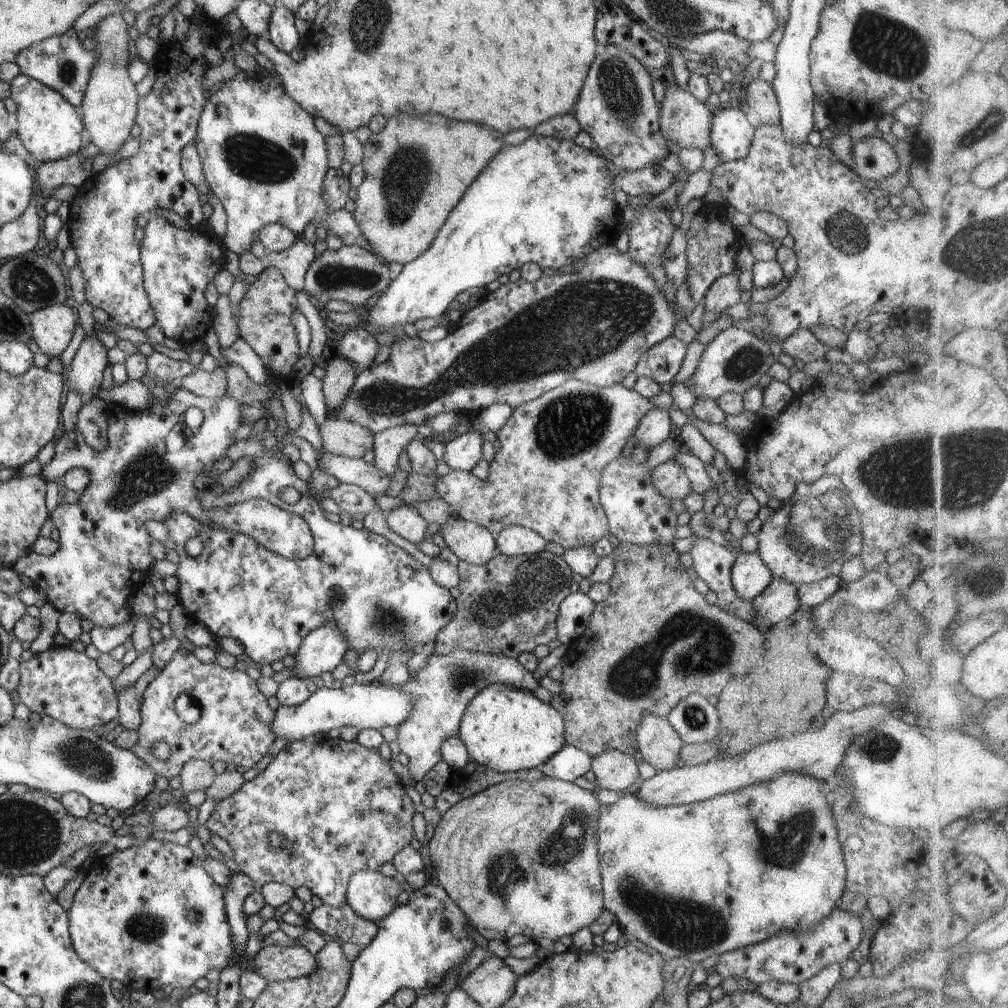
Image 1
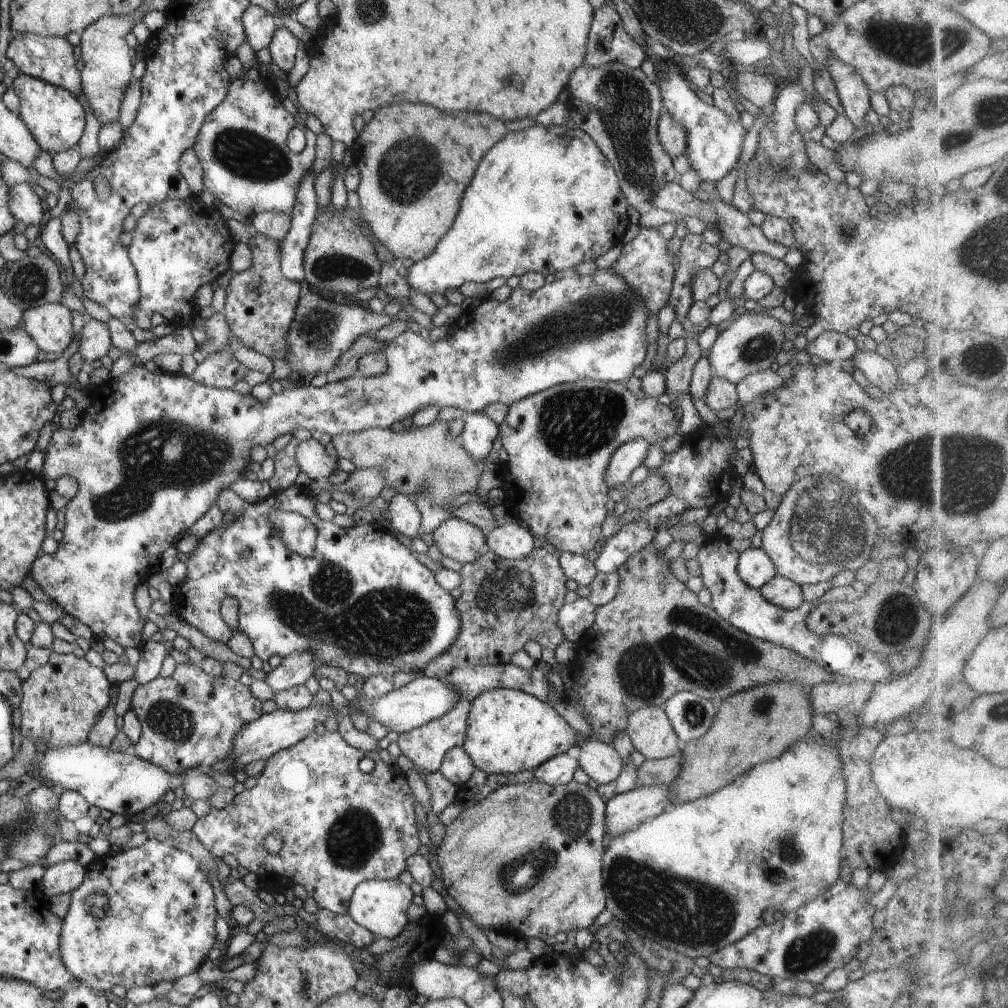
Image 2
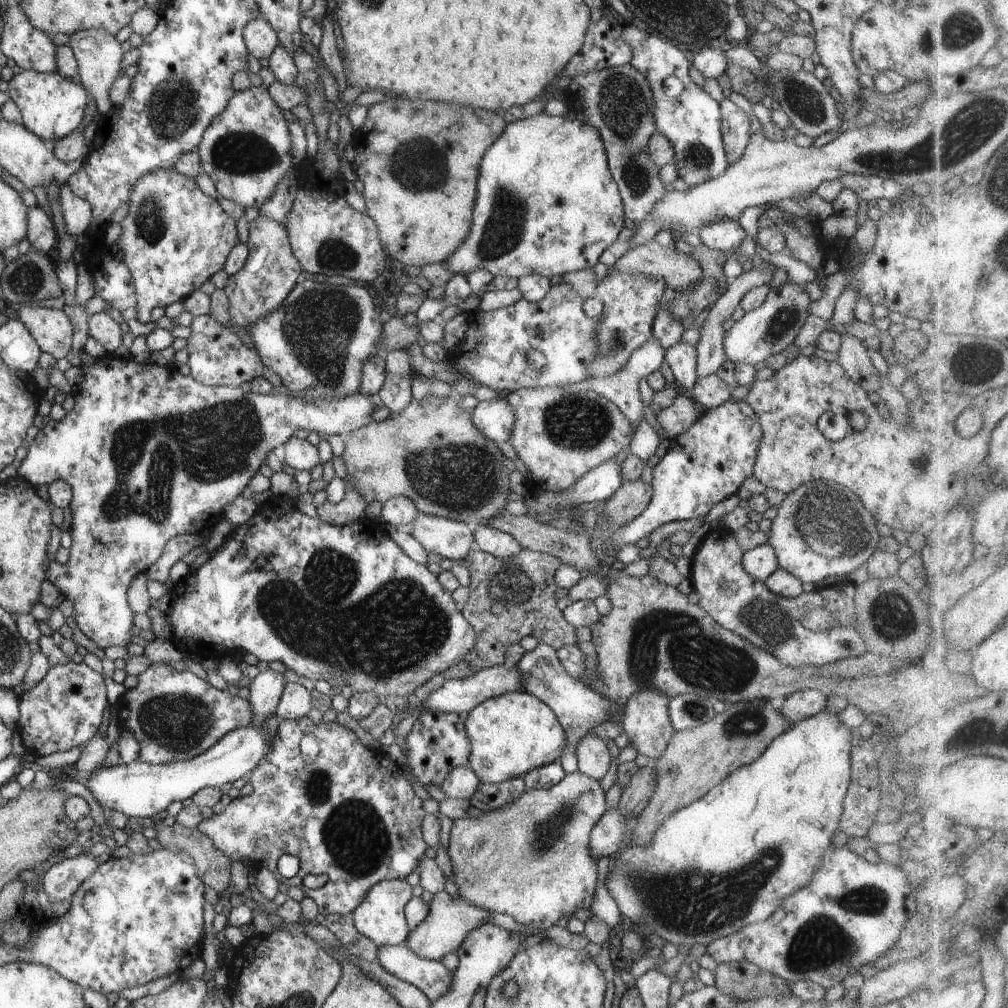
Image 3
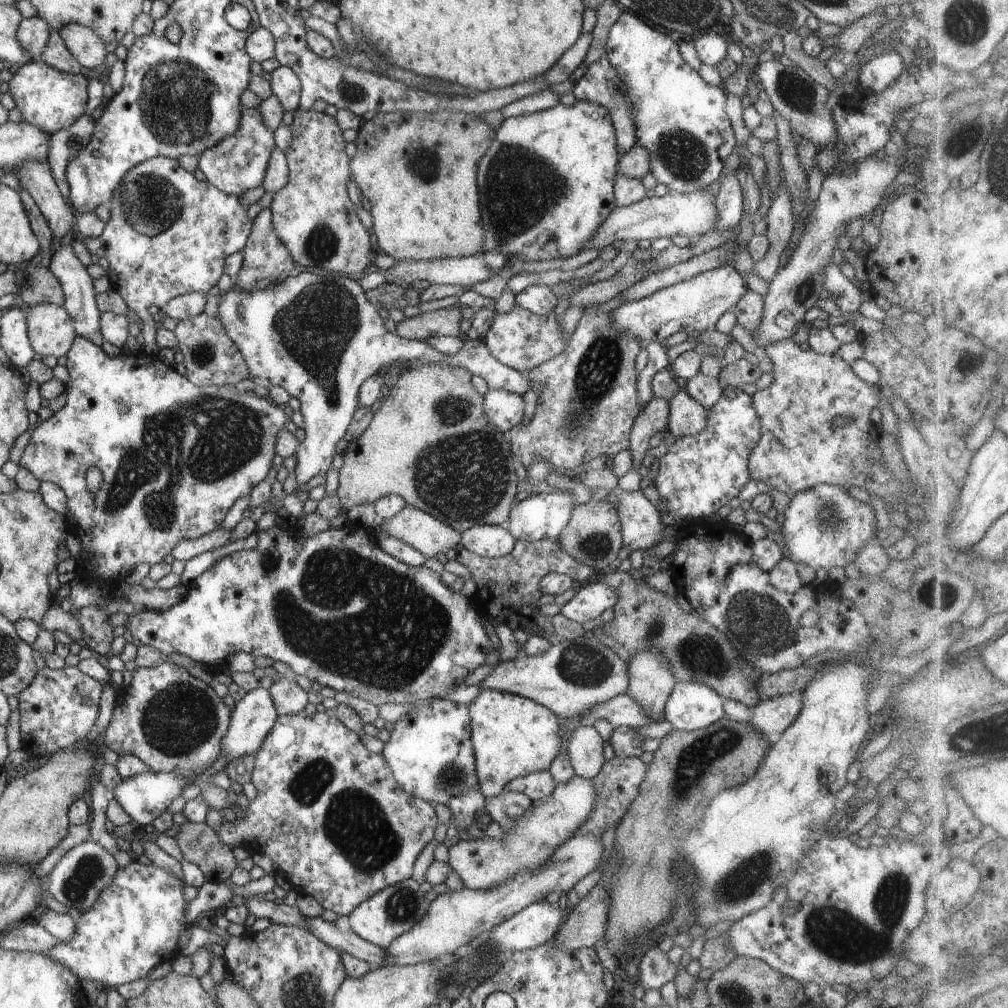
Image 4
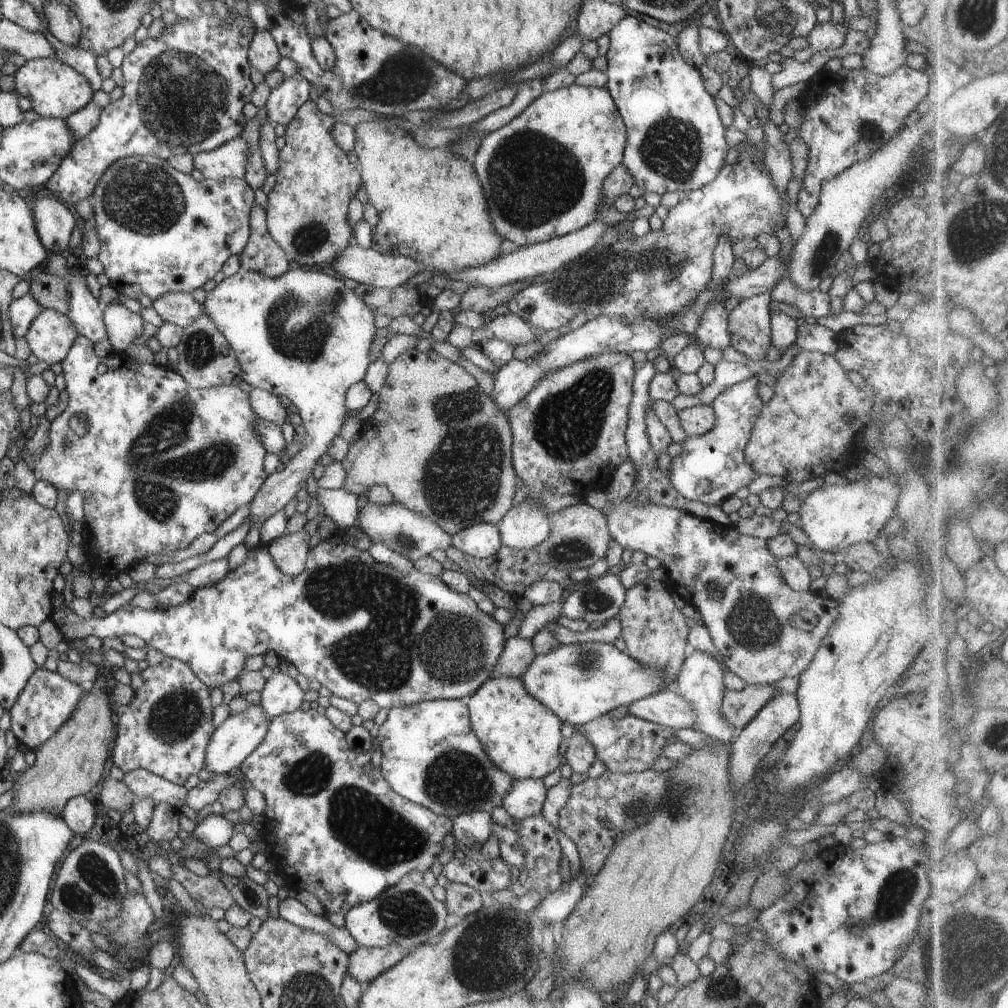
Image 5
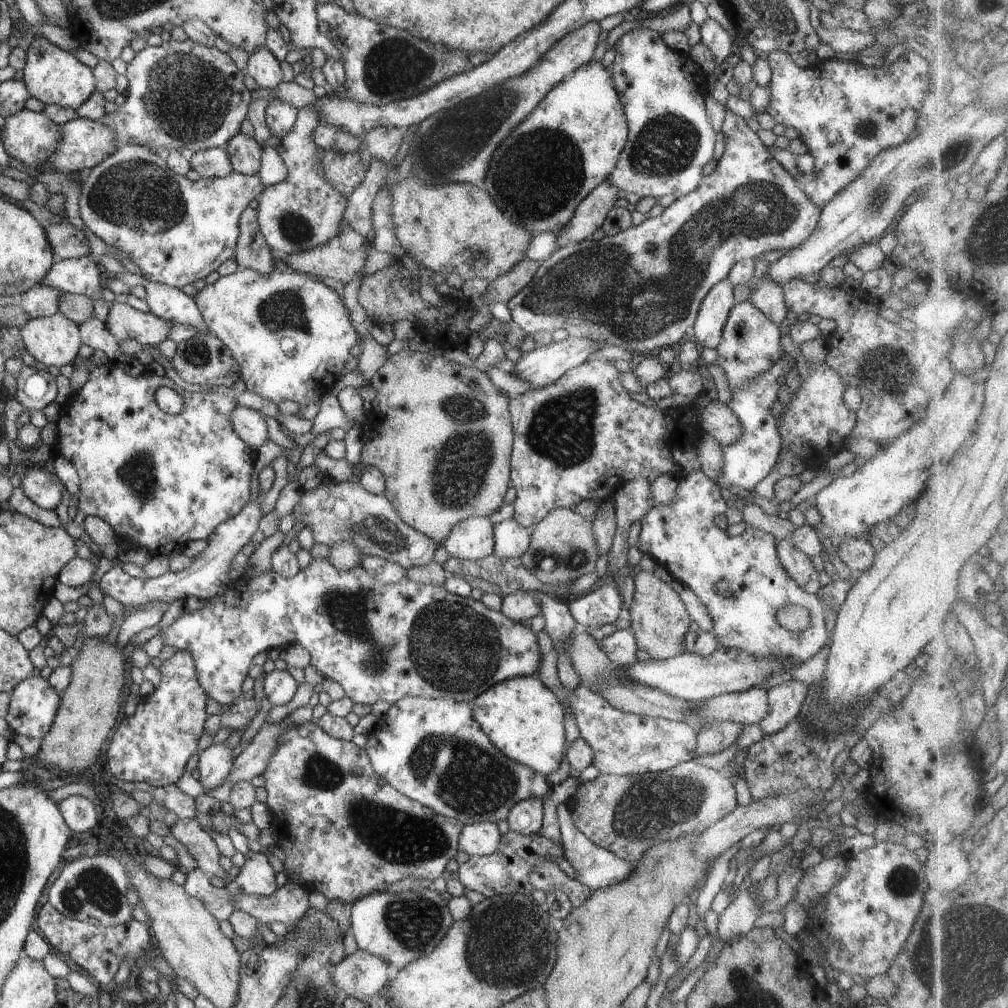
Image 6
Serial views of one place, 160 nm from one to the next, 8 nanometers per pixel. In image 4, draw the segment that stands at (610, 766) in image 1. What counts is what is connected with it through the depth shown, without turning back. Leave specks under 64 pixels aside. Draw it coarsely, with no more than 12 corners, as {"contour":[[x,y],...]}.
{"contour":[[592,725],[568,739],[575,774],[591,779],[605,763],[604,741]]}

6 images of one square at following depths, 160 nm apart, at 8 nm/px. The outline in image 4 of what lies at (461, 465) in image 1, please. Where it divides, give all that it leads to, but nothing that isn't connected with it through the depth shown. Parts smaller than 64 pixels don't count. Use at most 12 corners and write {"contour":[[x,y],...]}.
{"contour":[[490,389],[484,412],[498,430],[524,418],[522,395]]}

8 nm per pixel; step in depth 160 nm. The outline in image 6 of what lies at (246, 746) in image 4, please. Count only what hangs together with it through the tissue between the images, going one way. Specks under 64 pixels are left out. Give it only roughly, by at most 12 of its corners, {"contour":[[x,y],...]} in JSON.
{"contour":[[223,742],[200,751],[198,780],[206,792],[231,773],[232,750]]}

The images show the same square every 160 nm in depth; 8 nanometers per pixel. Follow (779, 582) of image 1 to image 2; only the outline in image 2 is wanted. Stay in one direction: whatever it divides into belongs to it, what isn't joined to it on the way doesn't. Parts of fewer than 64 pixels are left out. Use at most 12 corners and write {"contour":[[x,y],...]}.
{"contour":[[780,575],[759,592],[766,602],[796,610],[801,587]]}

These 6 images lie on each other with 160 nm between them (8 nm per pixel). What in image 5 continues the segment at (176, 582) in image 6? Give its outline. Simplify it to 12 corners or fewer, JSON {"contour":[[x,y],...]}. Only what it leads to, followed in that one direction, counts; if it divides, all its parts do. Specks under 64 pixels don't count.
{"contour":[[240,267],[202,306],[307,432],[242,524],[296,497],[348,418],[375,316],[319,268]]}

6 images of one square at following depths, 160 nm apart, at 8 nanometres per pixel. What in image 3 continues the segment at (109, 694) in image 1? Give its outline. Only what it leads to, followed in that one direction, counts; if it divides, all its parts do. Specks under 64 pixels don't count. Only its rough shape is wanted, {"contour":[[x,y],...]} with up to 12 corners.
{"contour":[[67,660],[19,697],[26,753],[87,743],[104,676]]}

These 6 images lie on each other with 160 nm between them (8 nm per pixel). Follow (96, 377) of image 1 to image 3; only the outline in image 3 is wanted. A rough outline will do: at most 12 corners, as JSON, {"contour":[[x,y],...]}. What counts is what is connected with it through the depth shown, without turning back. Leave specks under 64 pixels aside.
{"contour":[[107,313],[88,318],[89,336],[120,353],[122,328]]}

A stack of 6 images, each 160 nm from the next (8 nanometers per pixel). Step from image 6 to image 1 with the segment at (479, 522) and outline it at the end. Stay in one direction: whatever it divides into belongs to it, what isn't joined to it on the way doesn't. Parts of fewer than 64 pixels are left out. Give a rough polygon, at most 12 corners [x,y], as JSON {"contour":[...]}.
{"contour":[[520,525],[496,536],[497,552],[509,557],[541,553],[546,540]]}

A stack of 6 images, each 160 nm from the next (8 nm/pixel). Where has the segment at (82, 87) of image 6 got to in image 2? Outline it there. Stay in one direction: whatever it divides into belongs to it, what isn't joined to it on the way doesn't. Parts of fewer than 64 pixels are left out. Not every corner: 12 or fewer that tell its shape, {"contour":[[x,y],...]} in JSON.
{"contour":[[18,75],[18,116],[49,154],[84,130],[74,93]]}

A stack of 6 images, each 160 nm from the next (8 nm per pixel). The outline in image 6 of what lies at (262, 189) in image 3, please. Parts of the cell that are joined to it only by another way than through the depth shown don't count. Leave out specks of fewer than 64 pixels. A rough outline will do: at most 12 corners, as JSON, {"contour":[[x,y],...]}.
{"contour":[[224,147],[188,156],[202,179],[234,172]]}

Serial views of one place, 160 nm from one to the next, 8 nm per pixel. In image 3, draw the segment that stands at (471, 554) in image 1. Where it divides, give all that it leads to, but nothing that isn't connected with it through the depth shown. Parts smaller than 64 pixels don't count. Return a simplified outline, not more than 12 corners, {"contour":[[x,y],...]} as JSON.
{"contour":[[419,512],[411,535],[456,562],[475,549],[466,523]]}

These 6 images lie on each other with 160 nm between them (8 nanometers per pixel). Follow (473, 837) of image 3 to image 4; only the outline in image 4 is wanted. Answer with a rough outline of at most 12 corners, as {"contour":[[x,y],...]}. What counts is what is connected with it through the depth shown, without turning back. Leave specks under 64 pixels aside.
{"contour":[[591,779],[556,785],[503,842],[449,848],[466,888],[535,871],[591,816]]}

